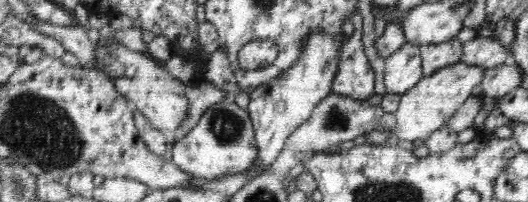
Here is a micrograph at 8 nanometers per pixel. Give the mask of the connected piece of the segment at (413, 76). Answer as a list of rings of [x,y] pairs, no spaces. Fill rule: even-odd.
[[[406,42],[384,59],[383,78],[388,93],[406,94],[422,77],[422,59],[417,45]]]

